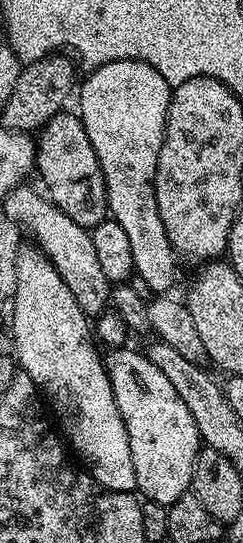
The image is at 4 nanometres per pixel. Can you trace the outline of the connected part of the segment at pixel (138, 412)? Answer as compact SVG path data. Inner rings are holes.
M131 346L112 348L106 353L105 363L113 398L117 398L117 410L121 410L129 434L129 454L133 454L133 470L137 474L136 489L146 499L164 506L177 502L190 489L193 466L201 447L189 406L181 402L181 394L173 390L169 378L142 351L134 352Z

